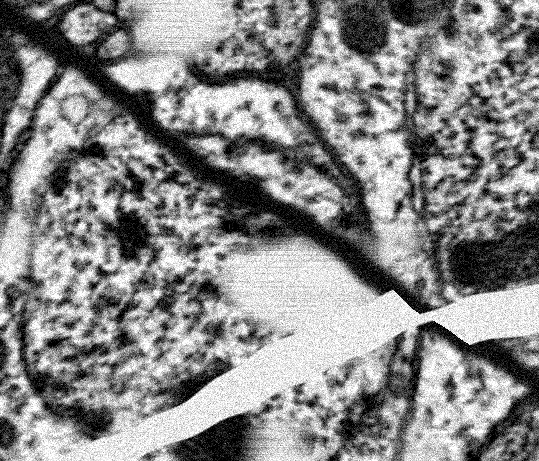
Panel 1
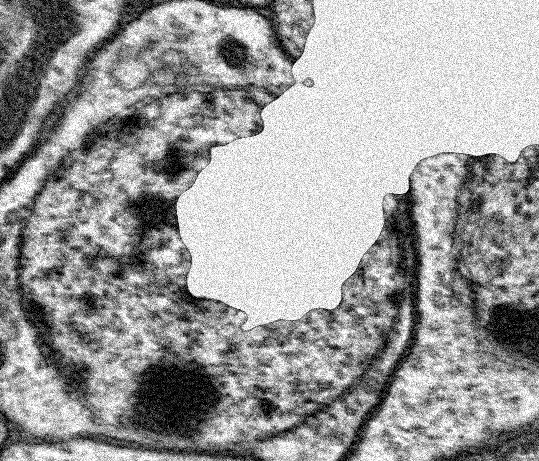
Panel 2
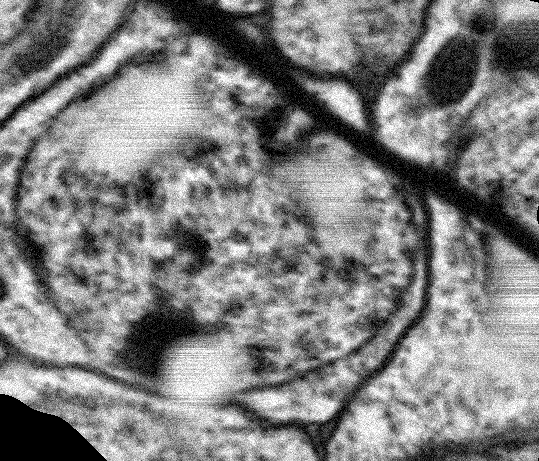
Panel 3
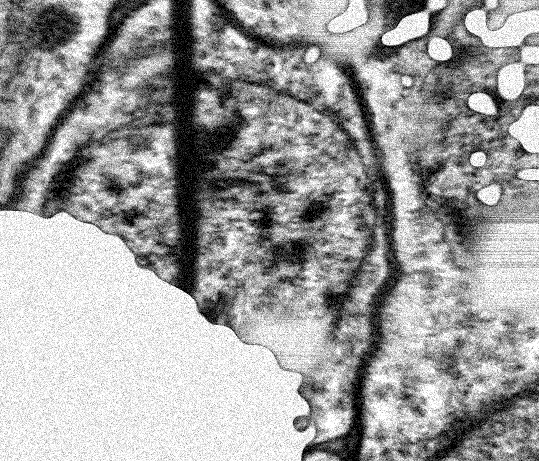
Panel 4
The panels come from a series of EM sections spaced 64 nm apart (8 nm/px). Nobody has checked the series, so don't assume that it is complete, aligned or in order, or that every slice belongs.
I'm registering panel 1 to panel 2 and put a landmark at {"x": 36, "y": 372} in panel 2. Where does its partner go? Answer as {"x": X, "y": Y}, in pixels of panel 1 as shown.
{"x": 54, "y": 430}

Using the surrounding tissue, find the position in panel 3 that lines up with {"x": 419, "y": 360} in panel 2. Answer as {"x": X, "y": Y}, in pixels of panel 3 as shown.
{"x": 426, "y": 329}

